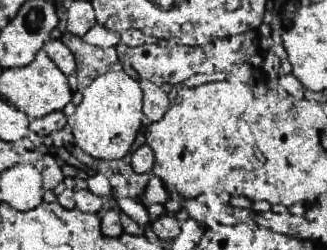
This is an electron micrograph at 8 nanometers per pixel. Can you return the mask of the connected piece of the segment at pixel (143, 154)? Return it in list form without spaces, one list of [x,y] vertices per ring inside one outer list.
[[[142,145],[132,153],[132,169],[136,173],[150,173],[152,163],[154,163],[154,153],[148,145]]]

